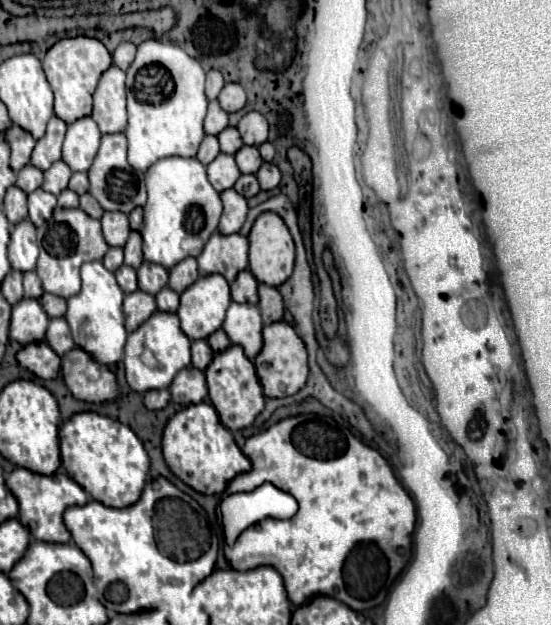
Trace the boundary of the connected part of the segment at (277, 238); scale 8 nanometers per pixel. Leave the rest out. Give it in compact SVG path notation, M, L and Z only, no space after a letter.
M261 213L249 233L249 271L259 283L279 287L295 265L295 245L291 233L277 213Z

